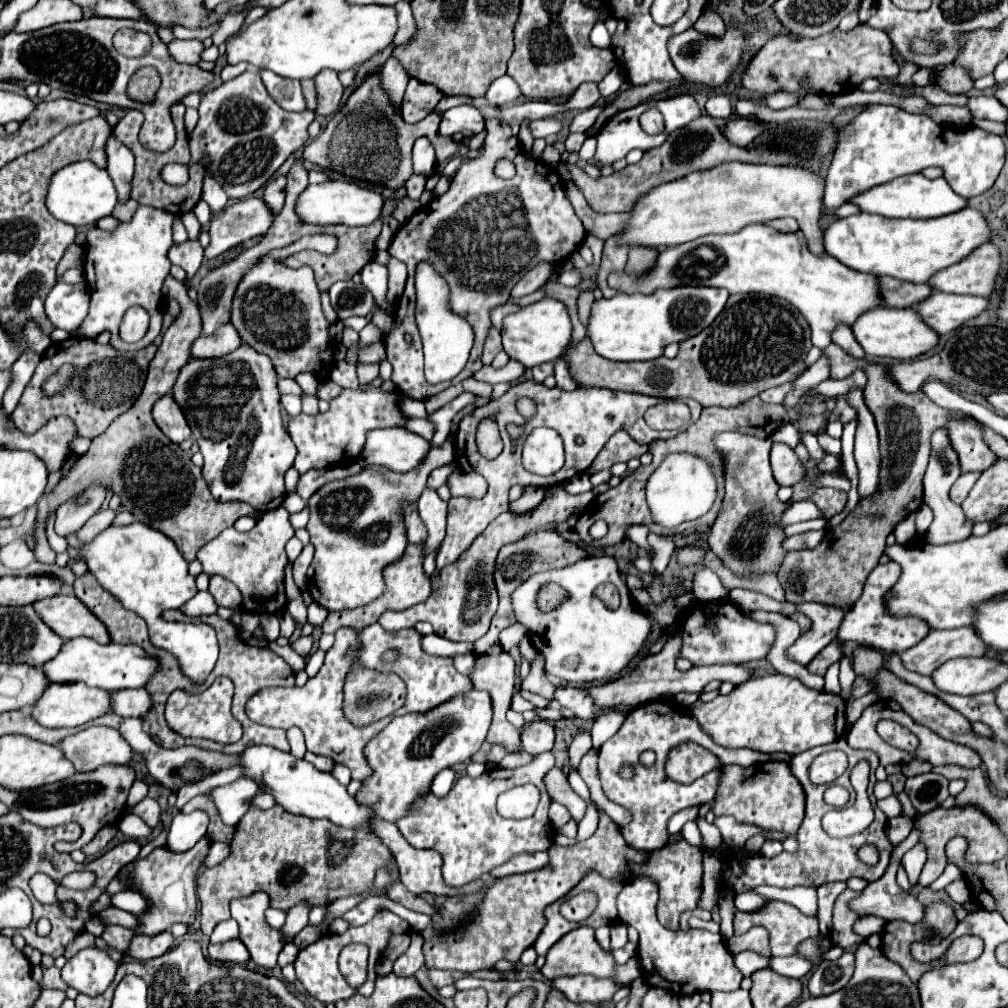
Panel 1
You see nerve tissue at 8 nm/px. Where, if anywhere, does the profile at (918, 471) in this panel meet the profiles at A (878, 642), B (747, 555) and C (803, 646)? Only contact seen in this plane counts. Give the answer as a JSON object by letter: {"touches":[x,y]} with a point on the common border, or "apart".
{"A":{"touches":[863,586]},"B":{"touches":[781,563]},"C":{"touches":[832,604]}}

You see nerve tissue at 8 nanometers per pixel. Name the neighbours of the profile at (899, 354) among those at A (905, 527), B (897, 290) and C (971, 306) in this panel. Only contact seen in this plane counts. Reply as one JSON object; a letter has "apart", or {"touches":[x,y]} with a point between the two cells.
{"A":"apart","B":{"touches":[898,307]},"C":{"touches":[926,322]}}

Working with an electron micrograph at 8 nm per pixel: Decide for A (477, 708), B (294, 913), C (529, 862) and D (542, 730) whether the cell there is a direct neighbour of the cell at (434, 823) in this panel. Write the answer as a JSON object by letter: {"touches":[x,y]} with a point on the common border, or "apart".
{"A":{"touches":[413,809]},"B":"apart","C":{"touches":[515,857]},"D":{"touches":[543,752]}}

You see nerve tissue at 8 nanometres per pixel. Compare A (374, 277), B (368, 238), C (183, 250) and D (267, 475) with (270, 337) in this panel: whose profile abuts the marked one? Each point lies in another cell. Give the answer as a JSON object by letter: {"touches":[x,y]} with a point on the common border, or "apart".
{"A":"apart","B":{"touches":[337,243]},"C":"apart","D":{"touches":[263,354]}}

